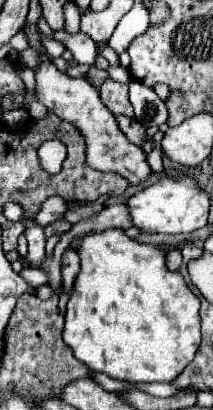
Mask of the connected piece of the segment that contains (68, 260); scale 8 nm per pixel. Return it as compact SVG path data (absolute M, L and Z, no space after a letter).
M69 247L63 253L63 291L71 291L75 277L79 273L79 253L75 247Z

